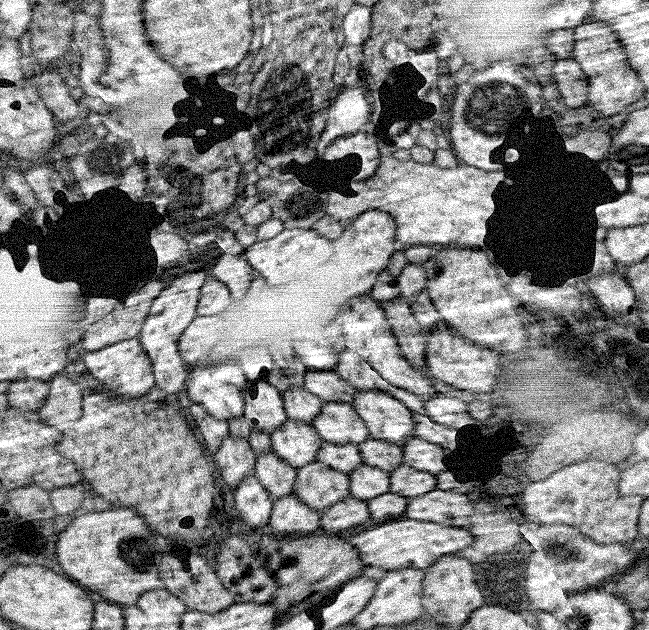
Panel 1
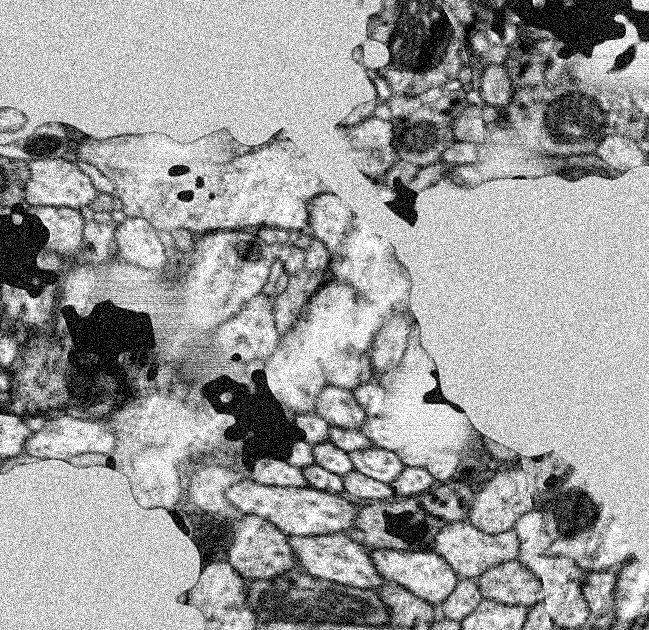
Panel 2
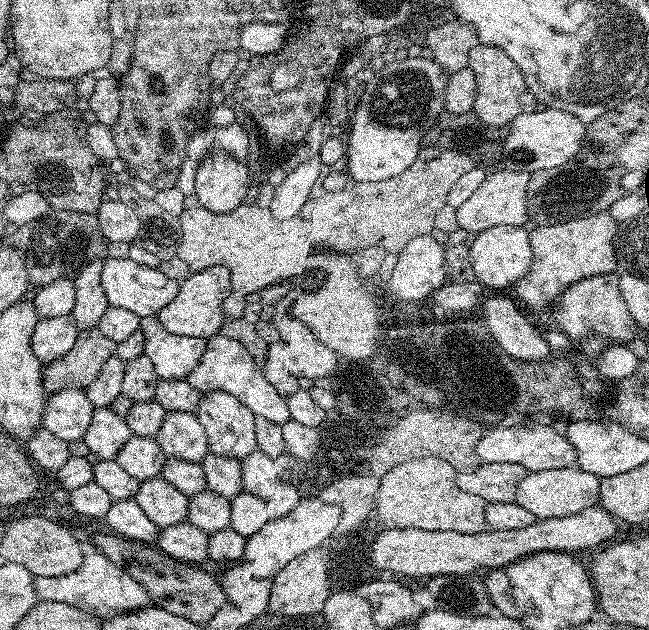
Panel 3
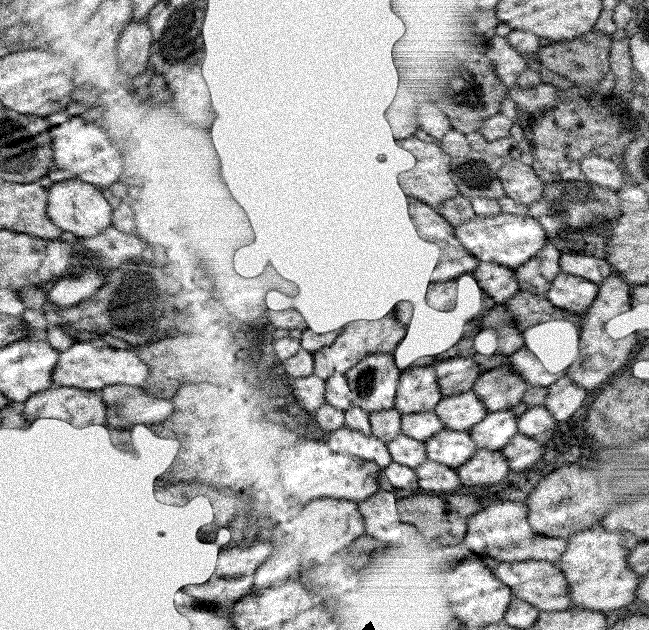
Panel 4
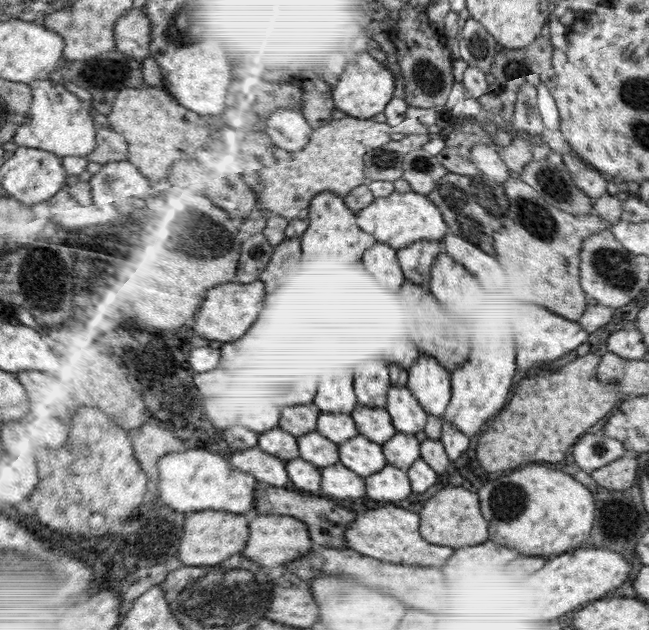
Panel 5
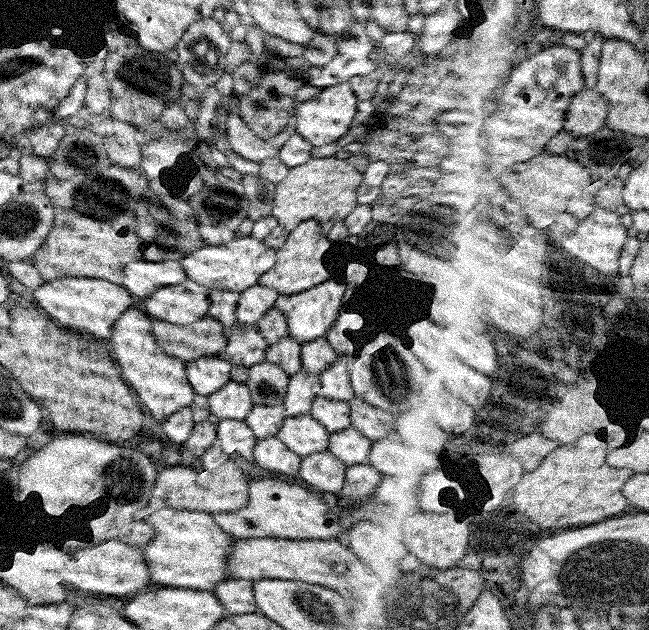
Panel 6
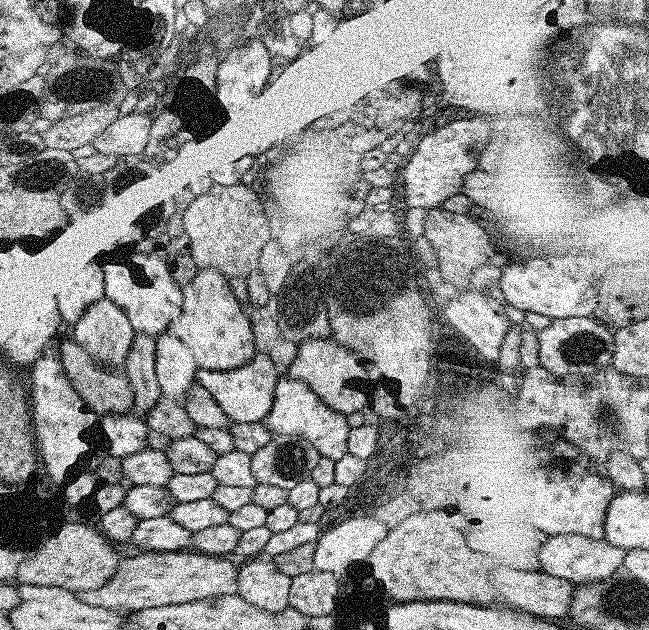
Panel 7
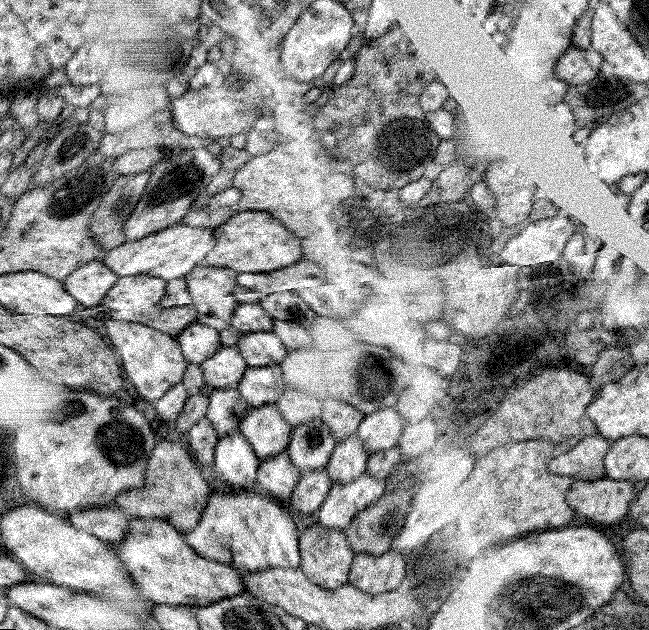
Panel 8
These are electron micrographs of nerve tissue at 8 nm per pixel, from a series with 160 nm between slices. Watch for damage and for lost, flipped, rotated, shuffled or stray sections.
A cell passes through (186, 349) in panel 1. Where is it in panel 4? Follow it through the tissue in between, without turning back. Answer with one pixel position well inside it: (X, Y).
(570, 293)

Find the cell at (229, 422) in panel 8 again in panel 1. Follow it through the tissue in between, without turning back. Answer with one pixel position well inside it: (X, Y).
(278, 477)

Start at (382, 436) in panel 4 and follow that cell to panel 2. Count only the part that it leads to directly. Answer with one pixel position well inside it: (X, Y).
(313, 428)

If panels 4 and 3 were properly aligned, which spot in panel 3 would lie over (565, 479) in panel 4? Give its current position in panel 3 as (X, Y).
(50, 527)

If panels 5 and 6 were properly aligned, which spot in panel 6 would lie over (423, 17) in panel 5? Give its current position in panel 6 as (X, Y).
(270, 49)

